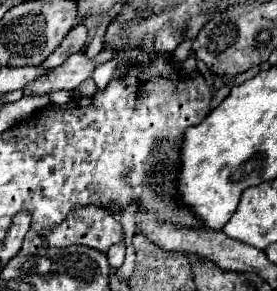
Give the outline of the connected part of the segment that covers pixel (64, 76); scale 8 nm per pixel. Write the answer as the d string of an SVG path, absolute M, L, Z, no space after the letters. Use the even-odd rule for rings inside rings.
M100 51L94 59L88 59L84 53L74 53L70 55L64 65L56 67L50 75L36 79L36 95L48 95L54 91L74 91L80 83L84 83L86 79L92 77L92 71L96 69L96 65L106 63L114 57L112 51Z

